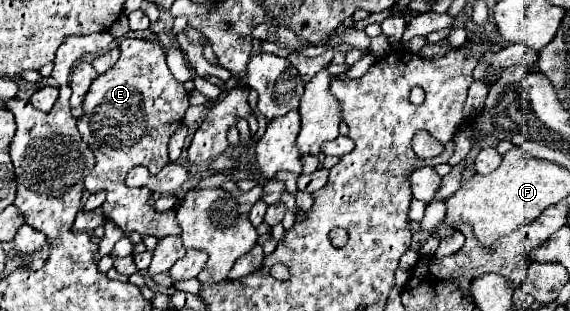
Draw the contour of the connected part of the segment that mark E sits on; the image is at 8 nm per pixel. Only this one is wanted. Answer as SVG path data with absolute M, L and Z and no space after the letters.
M122 39L116 65L104 75L98 75L82 103L84 113L78 119L78 129L96 157L94 169L84 179L84 187L90 193L100 189L108 191L102 205L104 217L114 221L124 233L138 231L140 235L154 235L158 239L180 233L174 211L156 213L150 205L150 189L128 187L124 179L136 165L144 165L152 175L156 175L170 163L166 149L168 139L182 125L184 113L190 105L184 101L184 93L184 85L170 73L166 55L156 41Z

